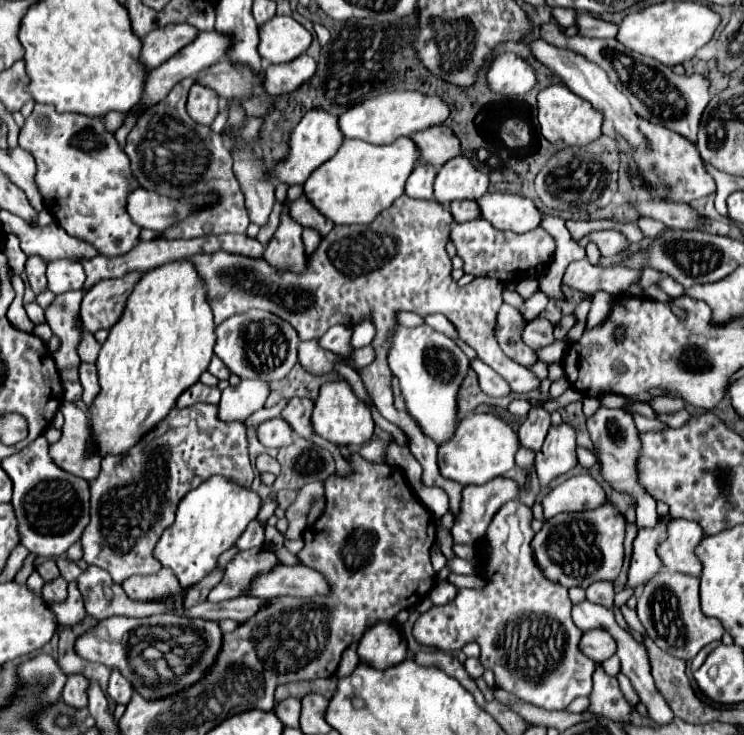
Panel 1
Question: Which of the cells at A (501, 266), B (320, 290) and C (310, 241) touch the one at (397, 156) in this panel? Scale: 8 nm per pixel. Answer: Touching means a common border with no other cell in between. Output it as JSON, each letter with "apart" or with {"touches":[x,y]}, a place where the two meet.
{"A":"apart","B":{"touches":[371,220]},"C":"apart"}

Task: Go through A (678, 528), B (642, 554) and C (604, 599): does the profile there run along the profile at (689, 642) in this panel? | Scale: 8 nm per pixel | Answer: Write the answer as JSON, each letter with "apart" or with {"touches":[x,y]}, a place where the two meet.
{"A":{"touches":[682,572]},"B":{"touches":[650,580]},"C":"apart"}

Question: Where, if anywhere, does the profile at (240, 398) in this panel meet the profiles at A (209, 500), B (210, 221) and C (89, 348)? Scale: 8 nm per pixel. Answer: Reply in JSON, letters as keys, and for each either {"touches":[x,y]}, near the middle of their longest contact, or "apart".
{"A":"apart","B":"apart","C":"apart"}

